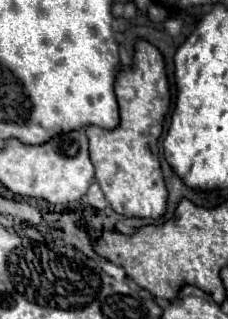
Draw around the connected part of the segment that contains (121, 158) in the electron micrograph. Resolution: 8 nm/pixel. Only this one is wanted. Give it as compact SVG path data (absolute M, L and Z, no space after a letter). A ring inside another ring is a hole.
M140 40L136 44L134 70L118 74L116 98L120 104L120 126L116 130L102 130L98 126L86 128L90 142L90 160L96 168L96 182L100 184L114 212L126 218L156 220L166 212L168 200L168 190L164 186L158 160L158 138L172 104L164 60L158 48L154 48L146 40Z

